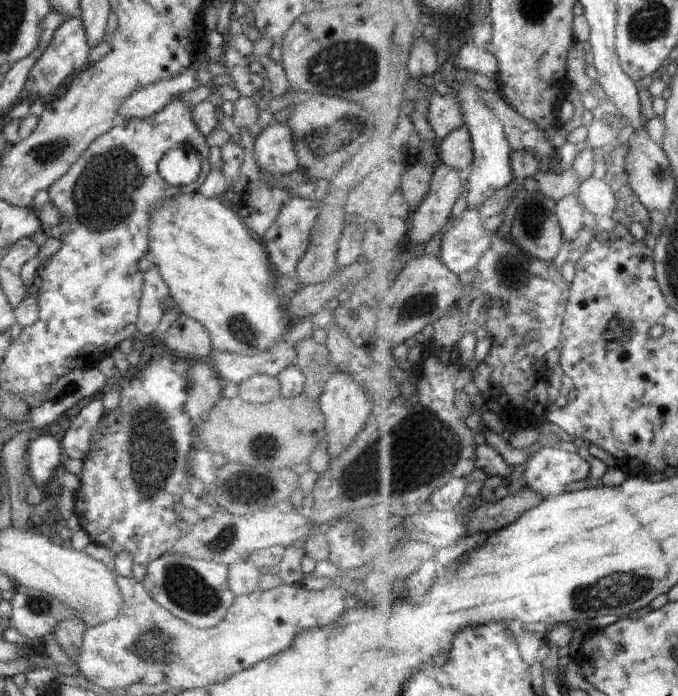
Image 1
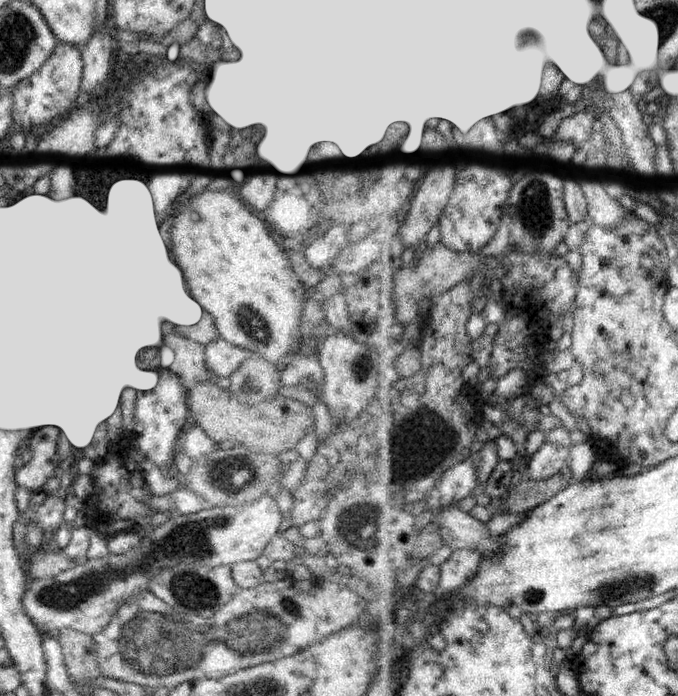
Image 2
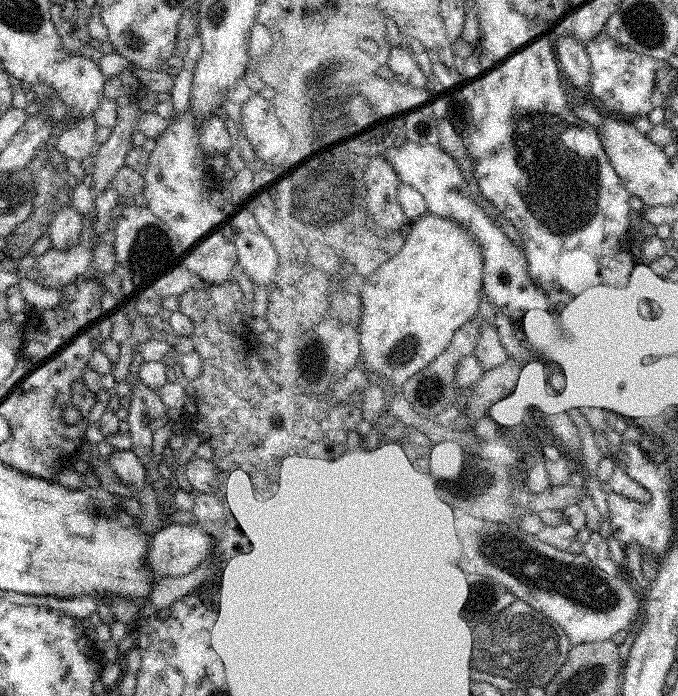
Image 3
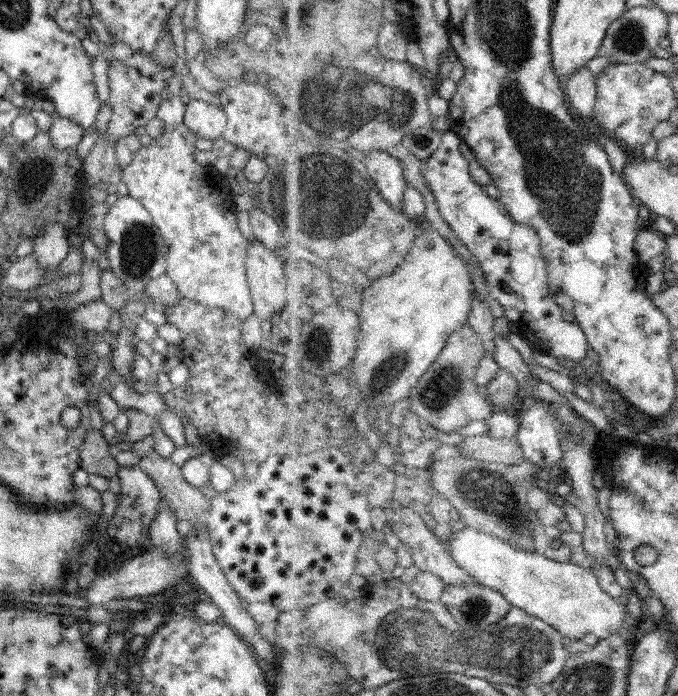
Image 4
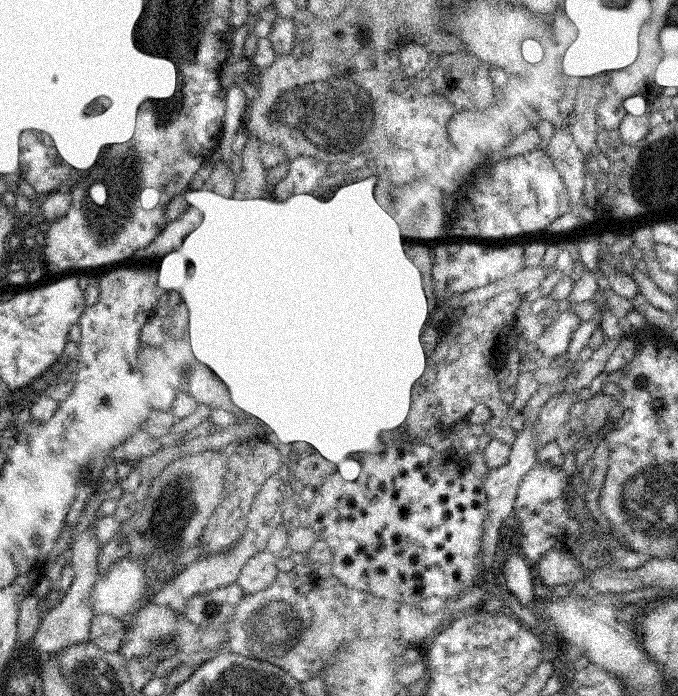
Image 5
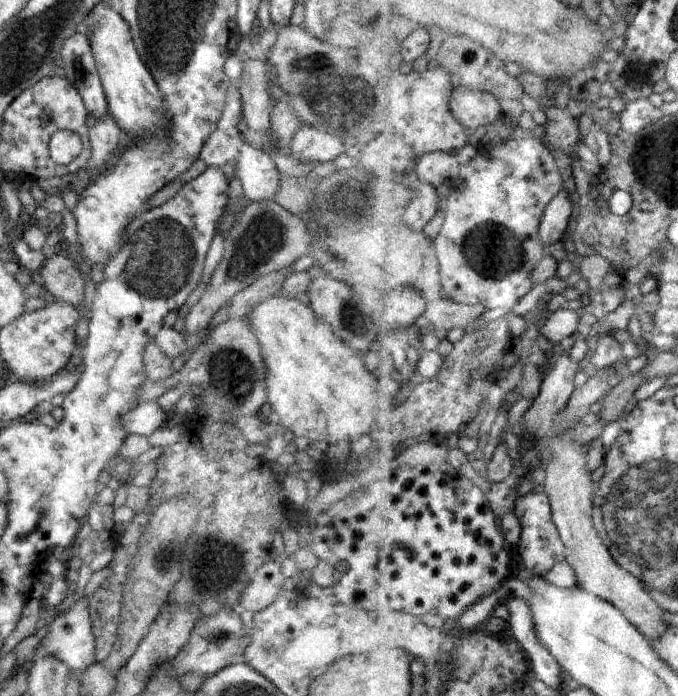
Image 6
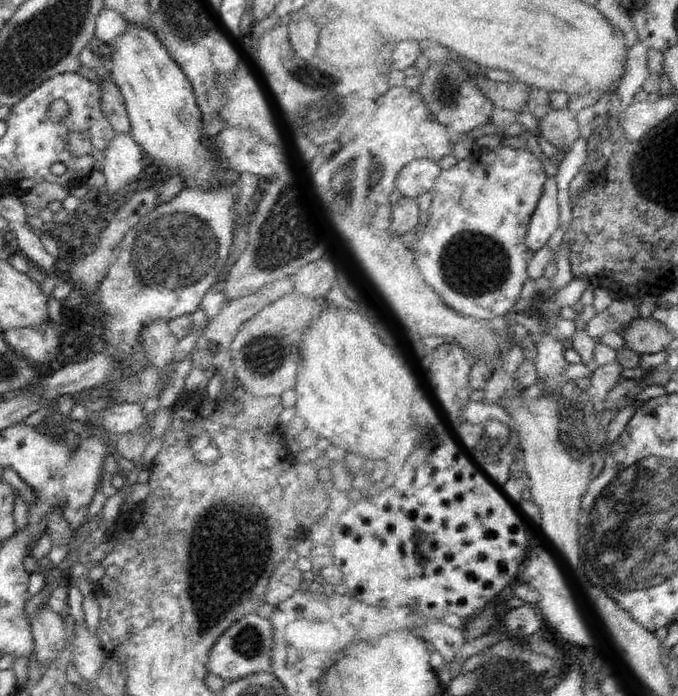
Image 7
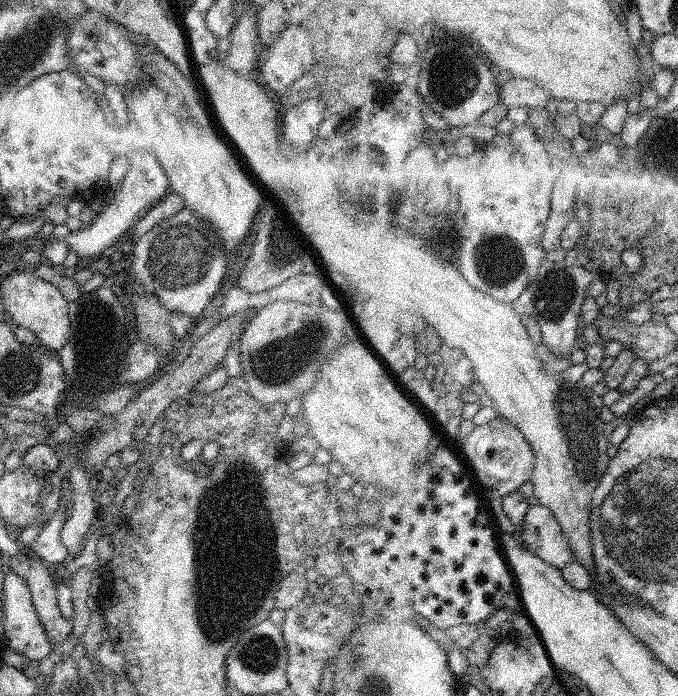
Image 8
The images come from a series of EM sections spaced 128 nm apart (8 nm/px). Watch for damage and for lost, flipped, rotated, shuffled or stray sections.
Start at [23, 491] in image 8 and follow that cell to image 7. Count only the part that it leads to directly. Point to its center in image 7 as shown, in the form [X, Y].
[0, 510]

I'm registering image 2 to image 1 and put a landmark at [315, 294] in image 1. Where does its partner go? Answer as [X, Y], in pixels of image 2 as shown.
[316, 276]

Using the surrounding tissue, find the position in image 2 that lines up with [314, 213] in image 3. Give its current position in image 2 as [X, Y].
[358, 200]

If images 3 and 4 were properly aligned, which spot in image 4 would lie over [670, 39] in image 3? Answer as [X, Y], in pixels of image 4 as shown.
[676, 47]

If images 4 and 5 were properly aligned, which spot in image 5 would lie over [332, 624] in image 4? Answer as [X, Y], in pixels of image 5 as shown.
[350, 611]

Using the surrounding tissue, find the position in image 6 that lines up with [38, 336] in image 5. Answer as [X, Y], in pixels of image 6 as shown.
[47, 347]

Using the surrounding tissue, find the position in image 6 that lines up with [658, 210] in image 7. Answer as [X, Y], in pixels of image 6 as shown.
[669, 203]

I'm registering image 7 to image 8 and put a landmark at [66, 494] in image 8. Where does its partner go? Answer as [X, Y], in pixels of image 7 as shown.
[59, 492]

